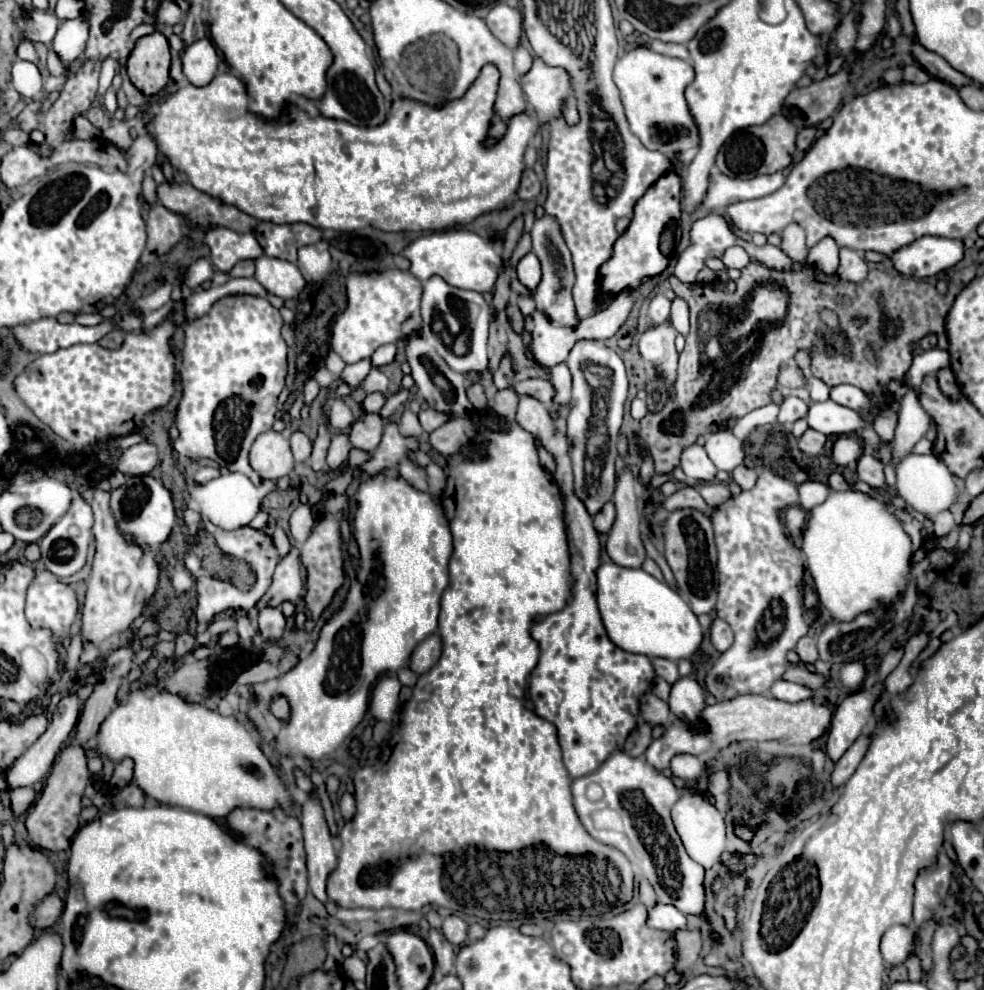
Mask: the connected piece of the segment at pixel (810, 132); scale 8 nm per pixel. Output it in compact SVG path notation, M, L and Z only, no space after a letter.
M802 128L802 130L798 132L798 140L796 140L798 150L802 150L802 152L808 150L808 148L812 146L814 138L816 138L816 130L814 130L814 128Z

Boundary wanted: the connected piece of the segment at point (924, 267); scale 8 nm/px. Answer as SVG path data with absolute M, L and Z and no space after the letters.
M922 236L912 244L898 248L890 254L892 266L906 276L926 278L942 270L948 270L964 256L962 240L950 240L940 236Z

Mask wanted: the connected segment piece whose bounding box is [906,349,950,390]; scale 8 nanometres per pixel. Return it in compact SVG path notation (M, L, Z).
M939 349L939 354L934 354L934 356L920 354L920 356L914 358L914 362L912 362L912 366L910 366L908 374L906 374L908 384L916 390L916 388L920 388L924 376L936 374L940 368L944 368L948 364L950 364L950 356L947 350Z

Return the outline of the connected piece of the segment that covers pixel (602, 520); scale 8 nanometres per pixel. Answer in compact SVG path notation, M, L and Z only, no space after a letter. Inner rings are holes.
M608 504L594 516L596 532L608 532Z

